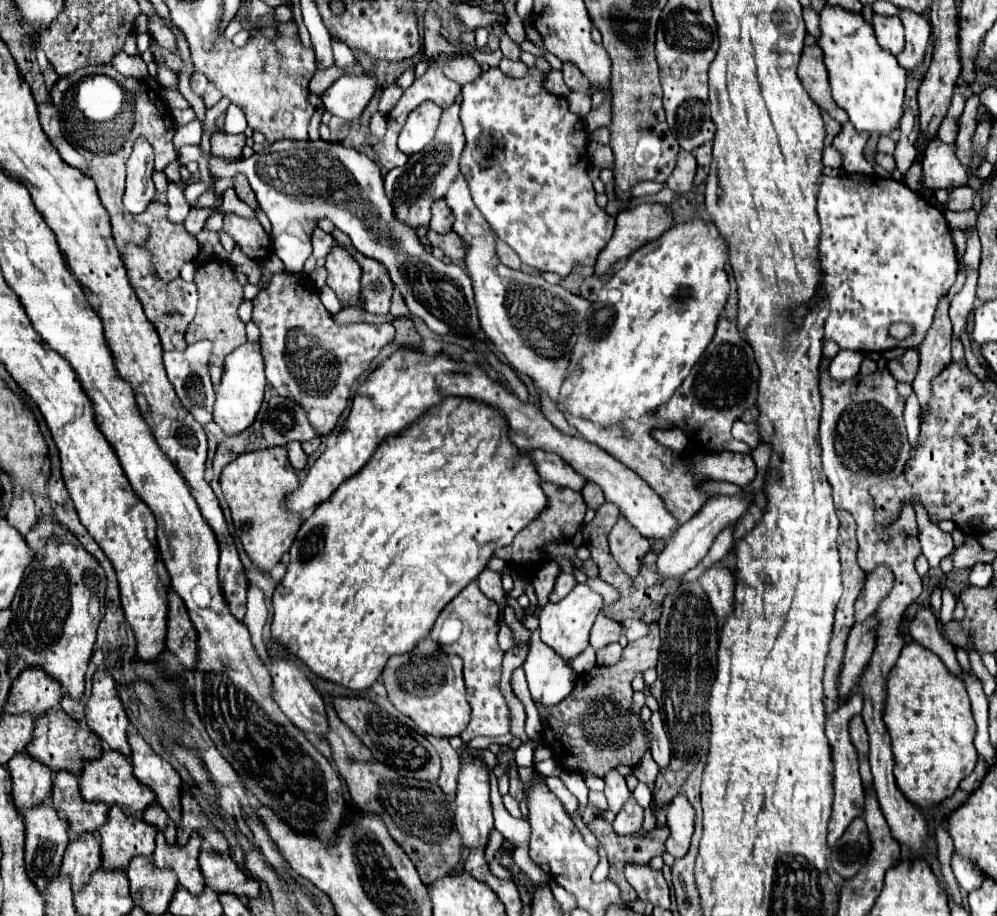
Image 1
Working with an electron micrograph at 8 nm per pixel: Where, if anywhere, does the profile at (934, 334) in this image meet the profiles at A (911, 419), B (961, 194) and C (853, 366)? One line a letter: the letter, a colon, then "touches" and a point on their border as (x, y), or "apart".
A: touches (917, 398)
B: apart
C: apart

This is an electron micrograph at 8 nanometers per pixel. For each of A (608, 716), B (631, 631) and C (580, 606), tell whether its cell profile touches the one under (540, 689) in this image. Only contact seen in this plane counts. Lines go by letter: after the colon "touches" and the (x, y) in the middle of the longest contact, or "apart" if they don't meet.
A: touches (563, 698)
B: apart
C: touches (551, 647)

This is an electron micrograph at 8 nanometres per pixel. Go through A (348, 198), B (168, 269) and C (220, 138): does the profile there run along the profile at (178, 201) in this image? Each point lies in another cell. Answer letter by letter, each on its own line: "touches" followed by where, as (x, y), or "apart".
A: touches (186, 199)
B: touches (169, 218)
C: apart

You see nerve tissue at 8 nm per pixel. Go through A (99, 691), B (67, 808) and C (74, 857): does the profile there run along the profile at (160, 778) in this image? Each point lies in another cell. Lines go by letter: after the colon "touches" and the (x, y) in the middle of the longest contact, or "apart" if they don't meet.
A: touches (128, 743)
B: apart
C: apart

